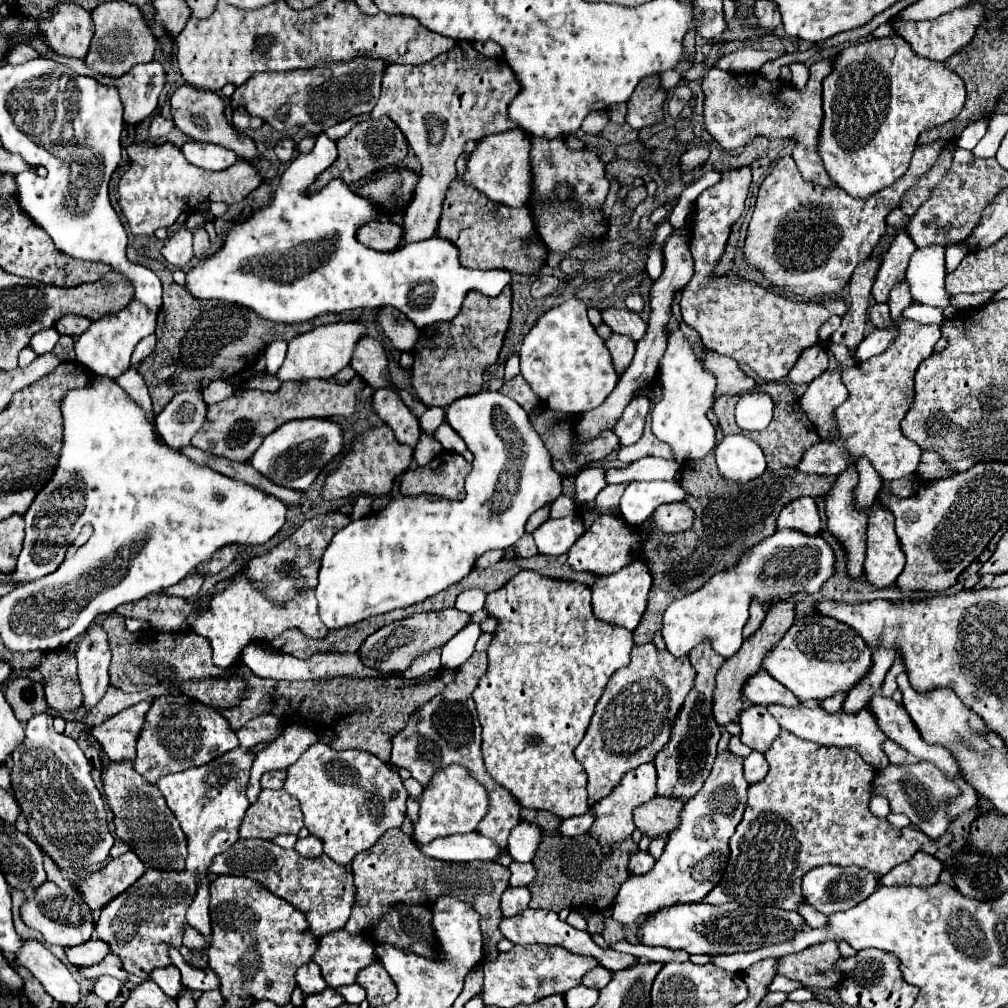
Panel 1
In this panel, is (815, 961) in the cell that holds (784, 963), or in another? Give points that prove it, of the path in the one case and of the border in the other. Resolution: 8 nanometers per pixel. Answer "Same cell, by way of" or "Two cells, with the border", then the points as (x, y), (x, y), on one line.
Same cell, by way of (812, 960)

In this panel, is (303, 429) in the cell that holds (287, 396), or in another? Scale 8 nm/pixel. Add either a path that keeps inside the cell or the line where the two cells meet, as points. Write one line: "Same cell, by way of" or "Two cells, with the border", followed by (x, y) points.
Two cells, with the border (249, 463), (249, 460), (259, 449), (263, 440), (269, 434), (278, 430), (283, 424), (291, 422), (291, 420), (307, 418), (329, 419)

